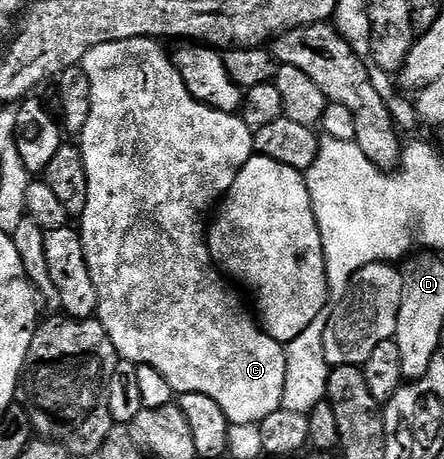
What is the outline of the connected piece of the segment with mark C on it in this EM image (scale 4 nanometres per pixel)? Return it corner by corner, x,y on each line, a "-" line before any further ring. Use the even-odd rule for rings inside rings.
155,38
98,44
98,48
90,48
86,52
82,63
86,76
90,76
90,120
88,129
78,135
78,145
86,164
88,181
88,203
84,215
78,220
78,229
86,252
86,264
90,268
96,289
96,314
98,321
106,328
117,355
123,361
135,362
137,366
158,368
158,372
166,376
170,388
177,395
203,392
204,395
212,397
222,408
222,412
226,412
232,424
259,424
266,420
266,416
270,416
270,412
282,407
282,392
286,388
286,346
285,343
270,337
258,325
257,319
244,311
244,306
236,299
235,292
227,286
229,283
225,275
213,262
208,247
210,215
234,184
238,172
242,172
242,168
254,156
254,132
246,125
243,117
211,110
206,104
194,100
176,70
176,63
170,57
169,51
167,54
160,46
163,45

